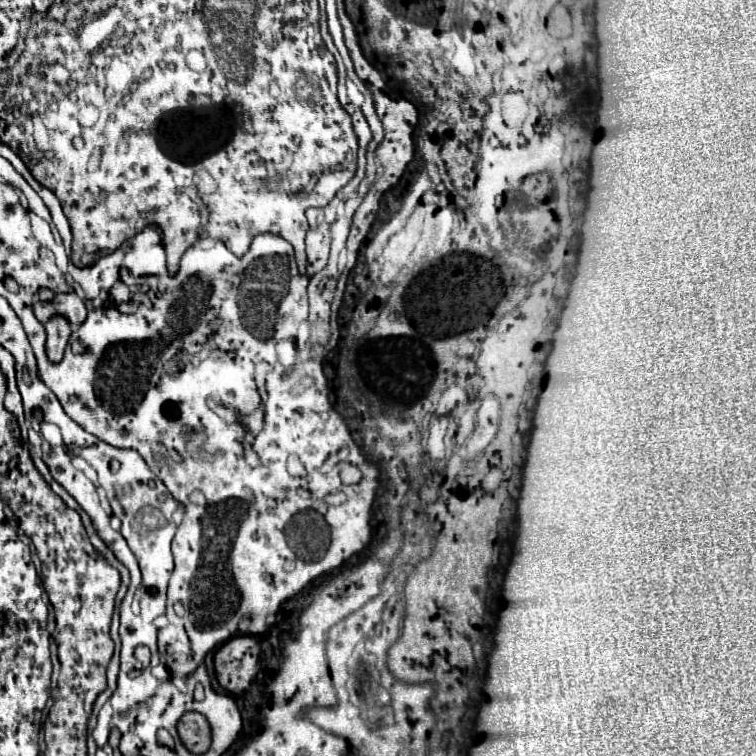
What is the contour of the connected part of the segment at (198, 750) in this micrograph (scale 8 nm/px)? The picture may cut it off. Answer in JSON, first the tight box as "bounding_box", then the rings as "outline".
{"bounding_box":[179,712,211,754],"outline":[[[187,712],[179,724],[179,736],[181,736],[181,742],[185,744],[185,748],[191,752],[191,754],[203,754],[209,750],[211,746],[211,728],[209,728],[209,722],[205,726],[205,716],[197,714],[197,712]]]}

